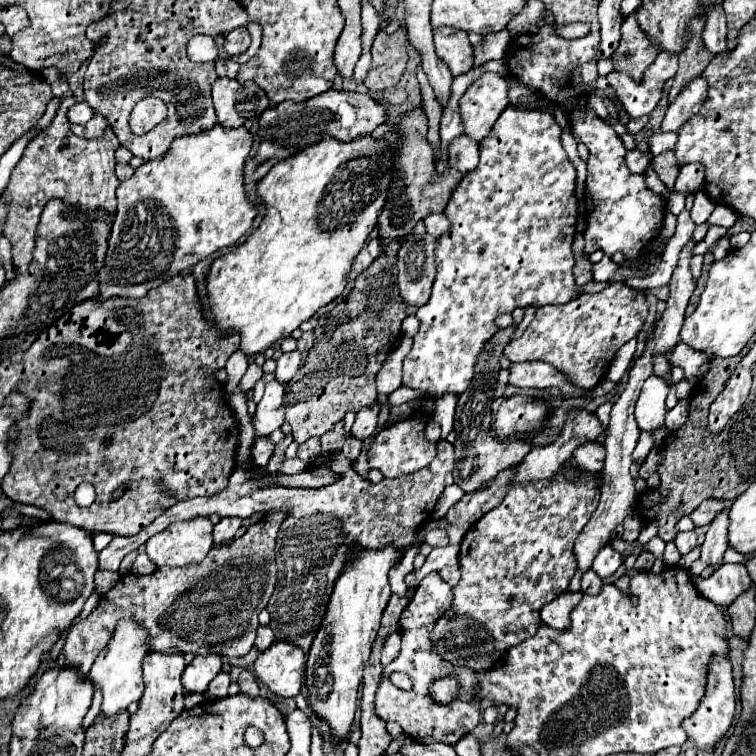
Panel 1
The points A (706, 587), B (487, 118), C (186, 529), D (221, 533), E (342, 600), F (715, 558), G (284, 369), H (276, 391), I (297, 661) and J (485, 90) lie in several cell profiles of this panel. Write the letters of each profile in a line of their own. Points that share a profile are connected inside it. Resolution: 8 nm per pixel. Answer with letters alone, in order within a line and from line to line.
A
B J
C
D
E
F
G
H
I

